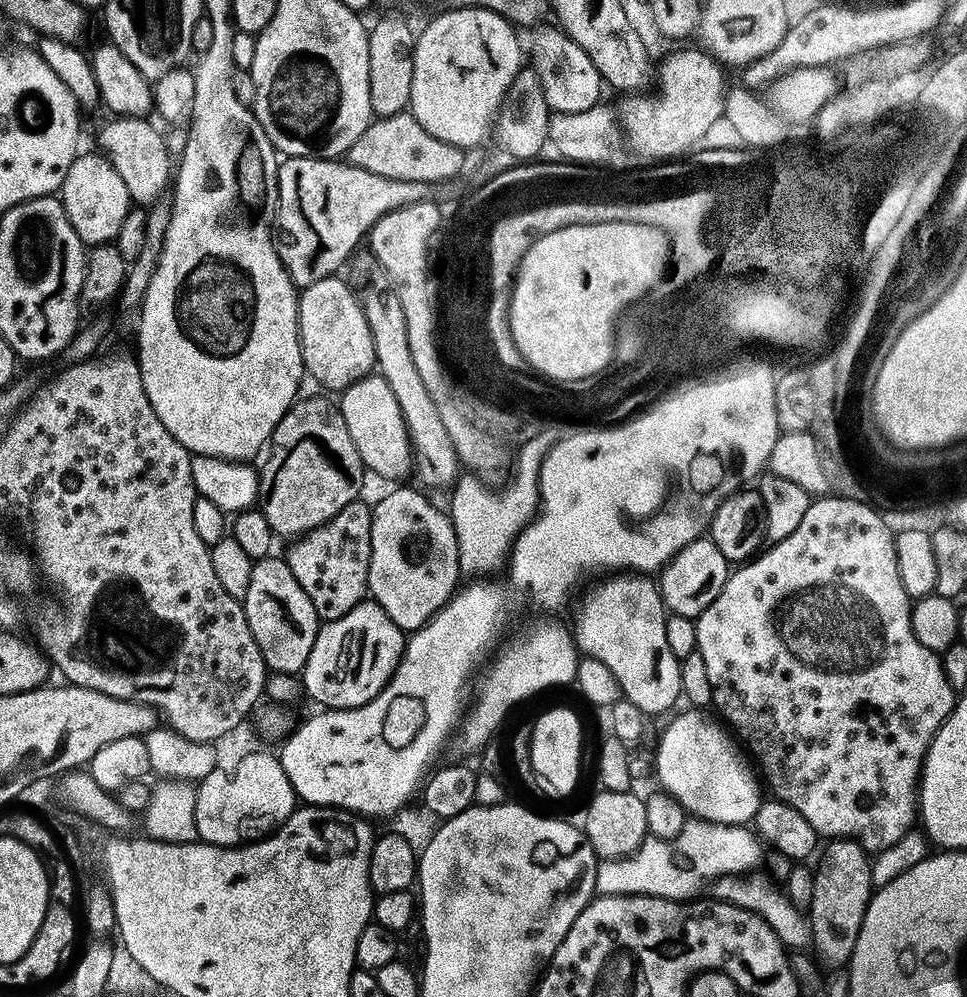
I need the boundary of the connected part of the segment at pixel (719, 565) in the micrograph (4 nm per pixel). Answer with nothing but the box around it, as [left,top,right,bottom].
[658,538,730,620]

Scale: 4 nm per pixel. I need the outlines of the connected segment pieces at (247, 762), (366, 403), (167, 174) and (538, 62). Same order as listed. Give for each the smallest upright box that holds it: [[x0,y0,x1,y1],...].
[[195,752,298,847],[338,374,413,482],[96,117,172,207],[519,26,606,114]]

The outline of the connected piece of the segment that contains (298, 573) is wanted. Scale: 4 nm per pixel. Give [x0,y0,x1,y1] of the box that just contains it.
[286,499,372,621]

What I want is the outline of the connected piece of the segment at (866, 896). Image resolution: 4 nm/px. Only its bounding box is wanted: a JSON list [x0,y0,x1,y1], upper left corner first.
[808,837,874,968]

